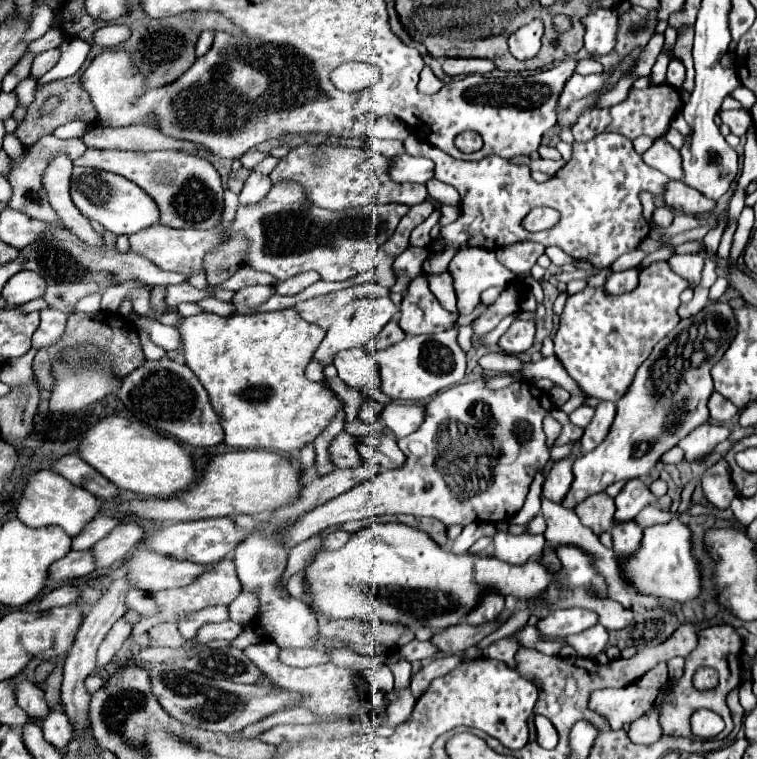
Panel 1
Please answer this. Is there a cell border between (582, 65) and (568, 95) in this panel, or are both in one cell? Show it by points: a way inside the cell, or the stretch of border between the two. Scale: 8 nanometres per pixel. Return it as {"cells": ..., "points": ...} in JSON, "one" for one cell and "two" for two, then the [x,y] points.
{"cells":"two","points":[[575,73],[579,73],[582,75],[591,75],[602,74],[604,71]]}

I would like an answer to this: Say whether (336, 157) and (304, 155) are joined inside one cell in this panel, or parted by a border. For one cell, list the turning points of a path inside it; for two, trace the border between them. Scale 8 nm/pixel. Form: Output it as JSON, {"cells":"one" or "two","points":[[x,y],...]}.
{"cells":"one","points":[[320,158]]}

